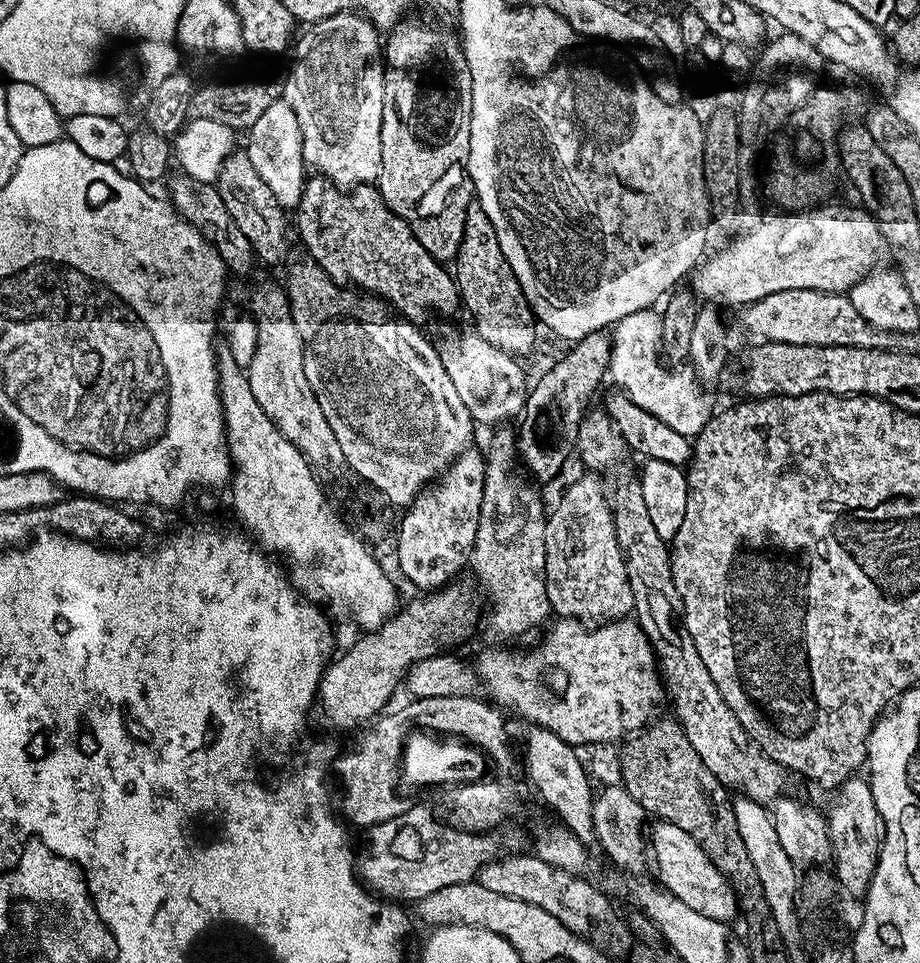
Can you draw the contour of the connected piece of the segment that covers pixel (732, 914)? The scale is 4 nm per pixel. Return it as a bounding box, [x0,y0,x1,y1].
[652,822,738,922]

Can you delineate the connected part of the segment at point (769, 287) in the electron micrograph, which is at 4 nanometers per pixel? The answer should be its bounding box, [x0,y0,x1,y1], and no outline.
[690,203,885,306]

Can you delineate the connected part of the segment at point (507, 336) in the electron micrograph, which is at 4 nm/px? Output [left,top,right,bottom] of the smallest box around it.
[452,206,537,358]

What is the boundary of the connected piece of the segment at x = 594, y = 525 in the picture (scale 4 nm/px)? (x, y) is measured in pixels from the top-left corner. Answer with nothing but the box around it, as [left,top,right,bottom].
[546,472,634,622]

